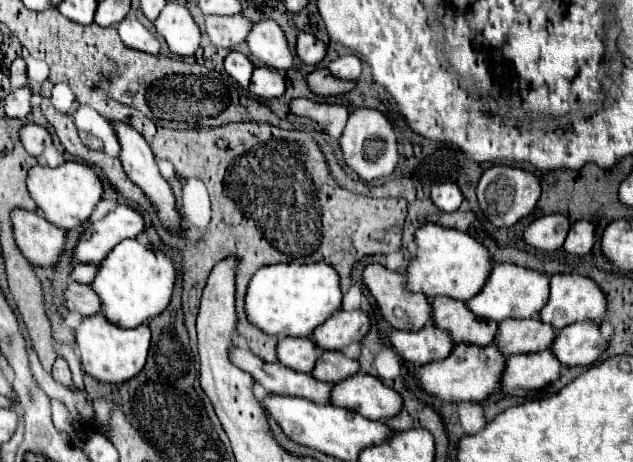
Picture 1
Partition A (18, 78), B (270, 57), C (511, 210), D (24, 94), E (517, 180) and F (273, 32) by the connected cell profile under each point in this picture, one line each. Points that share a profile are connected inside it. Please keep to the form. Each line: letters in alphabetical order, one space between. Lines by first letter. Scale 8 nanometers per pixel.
A
B F
C E
D

